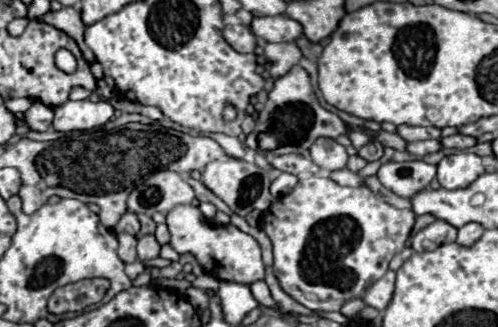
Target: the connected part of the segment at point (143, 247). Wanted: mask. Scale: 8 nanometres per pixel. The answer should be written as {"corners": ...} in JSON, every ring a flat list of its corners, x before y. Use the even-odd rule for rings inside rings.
{"corners":[[153,235,141,237,139,243,137,243,137,255,139,255,139,261,143,261,143,263,151,261,153,257,159,255,159,249,161,249,161,247,159,247,159,243,155,241]]}

